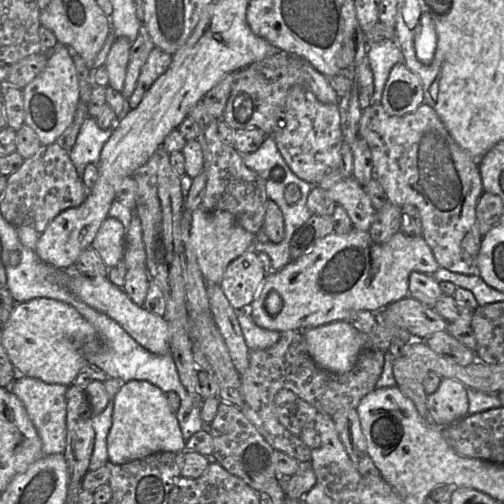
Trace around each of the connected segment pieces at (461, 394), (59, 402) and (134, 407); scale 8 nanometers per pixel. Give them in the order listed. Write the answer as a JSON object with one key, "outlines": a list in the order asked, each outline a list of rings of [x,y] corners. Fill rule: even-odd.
{"outlines":[[[[442,378],[438,389],[428,395],[427,408],[431,421],[446,427],[468,415],[466,386],[458,380]]],[[[17,375],[9,386],[9,390],[14,393],[24,404],[26,412],[33,423],[42,442],[44,455],[64,453],[66,446],[66,385],[49,384],[36,378]]],[[[147,381],[124,383],[114,397],[112,426],[107,437],[108,460],[115,465],[139,460],[155,453],[186,451],[185,441],[166,394]]]]}

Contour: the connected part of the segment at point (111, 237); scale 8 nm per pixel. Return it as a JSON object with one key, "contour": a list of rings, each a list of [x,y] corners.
{"contour":[[[108,216],[101,224],[92,247],[99,254],[108,268],[123,259],[125,229],[116,218]]]}

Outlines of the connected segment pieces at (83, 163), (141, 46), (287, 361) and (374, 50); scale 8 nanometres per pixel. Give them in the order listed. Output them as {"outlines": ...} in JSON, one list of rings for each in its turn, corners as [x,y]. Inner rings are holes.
{"outlines":[[[[87,116],[83,120],[75,144],[69,152],[81,179],[88,164],[98,164],[102,148],[112,132],[113,129],[101,129],[92,117]]],[[[142,24],[139,34],[130,50],[124,88],[122,90],[122,95],[126,99],[129,99],[132,96],[138,82],[141,68],[146,63],[154,48],[155,45],[149,35],[147,27]]],[[[302,331],[282,332],[275,345],[263,350],[249,350],[249,367],[240,377],[241,412],[274,450],[284,452],[301,463],[310,463],[310,448],[279,421],[274,409],[274,395],[281,389],[288,389],[330,417],[340,410],[357,410],[361,400],[376,389],[384,368],[384,355],[377,348],[364,349],[351,371],[335,374],[314,362]]],[[[381,41],[368,47],[367,62],[373,73],[374,93],[371,104],[380,103],[391,69],[402,62],[402,52],[396,41]]]]}

